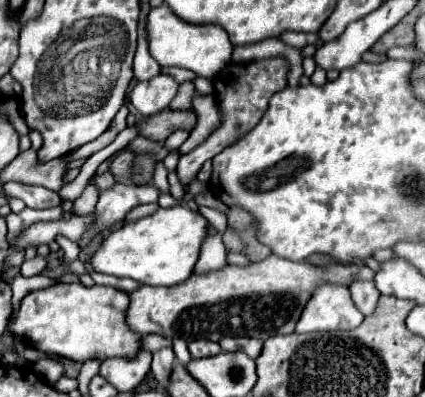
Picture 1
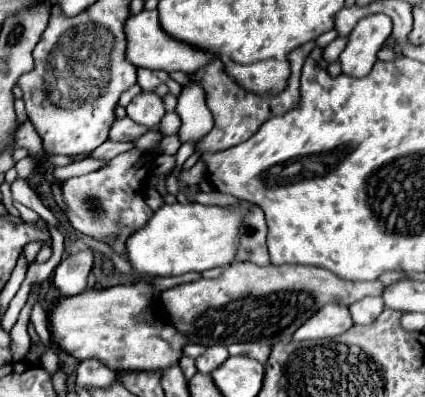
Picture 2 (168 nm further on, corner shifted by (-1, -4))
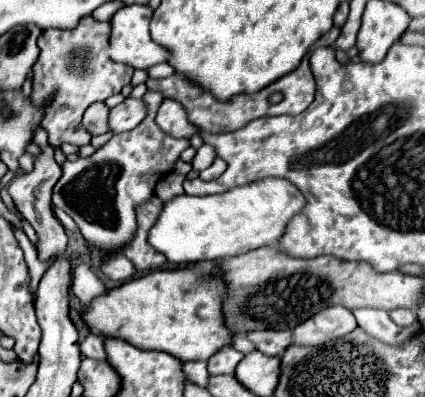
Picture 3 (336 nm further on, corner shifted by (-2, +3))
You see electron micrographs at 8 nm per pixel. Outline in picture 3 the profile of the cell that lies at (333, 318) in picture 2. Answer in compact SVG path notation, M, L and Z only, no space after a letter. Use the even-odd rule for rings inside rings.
M336 304L336 306L328 306L328 308L320 310L306 322L298 324L292 330L292 340L296 344L316 346L316 344L324 344L328 340L340 338L340 336L352 332L352 328L356 328L356 320L354 320L352 312L348 308Z

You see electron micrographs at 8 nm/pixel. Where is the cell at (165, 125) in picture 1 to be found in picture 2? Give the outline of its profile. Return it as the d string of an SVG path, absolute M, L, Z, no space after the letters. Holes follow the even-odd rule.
M125 117L125 119L115 119L115 121L111 123L111 127L109 127L109 139L111 139L111 141L131 141L131 139L143 135L145 131L147 131L145 127L137 125L137 123L131 121L129 117Z

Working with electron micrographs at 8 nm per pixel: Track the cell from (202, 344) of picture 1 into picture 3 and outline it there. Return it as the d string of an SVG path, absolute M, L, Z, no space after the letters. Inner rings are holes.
M230 346L222 348L216 354L212 354L212 358L208 358L208 372L210 374L232 374L234 366L240 362L240 356L244 354Z

